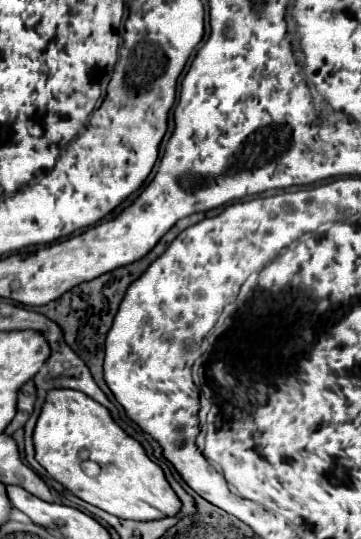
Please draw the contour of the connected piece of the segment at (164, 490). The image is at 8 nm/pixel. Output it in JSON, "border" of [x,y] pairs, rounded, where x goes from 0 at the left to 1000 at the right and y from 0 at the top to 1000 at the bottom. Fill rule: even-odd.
{"border":[[[133,725],[94,796],[94,829],[100,855],[133,874],[144,889],[172,896],[227,929],[305,955],[366,967],[432,967],[443,959],[482,959],[504,944],[504,933],[460,892],[454,874],[410,852],[399,829],[321,788],[288,751],[222,725]],[[222,833],[244,833],[249,852],[288,863],[288,874],[271,885],[244,885],[227,874],[227,855],[216,848]]]}

